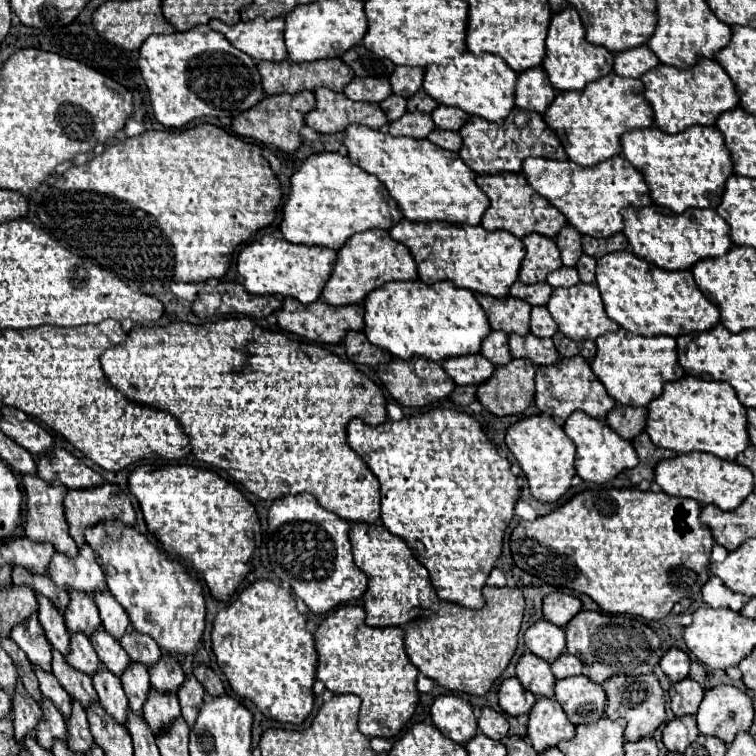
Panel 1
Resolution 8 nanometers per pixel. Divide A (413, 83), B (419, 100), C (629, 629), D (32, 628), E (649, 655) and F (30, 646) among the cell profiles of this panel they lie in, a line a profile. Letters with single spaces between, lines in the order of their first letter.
A
B
C E
D F

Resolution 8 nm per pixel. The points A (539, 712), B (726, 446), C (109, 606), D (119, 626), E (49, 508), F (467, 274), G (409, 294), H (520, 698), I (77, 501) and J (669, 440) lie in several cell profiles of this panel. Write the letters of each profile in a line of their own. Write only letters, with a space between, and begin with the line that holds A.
A
B J
C D
E
F
G
H
I

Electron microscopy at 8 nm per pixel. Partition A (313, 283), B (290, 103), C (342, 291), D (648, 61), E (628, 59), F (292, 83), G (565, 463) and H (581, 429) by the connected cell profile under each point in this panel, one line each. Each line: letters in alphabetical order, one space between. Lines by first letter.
A
B
C
D E
F
G
H

